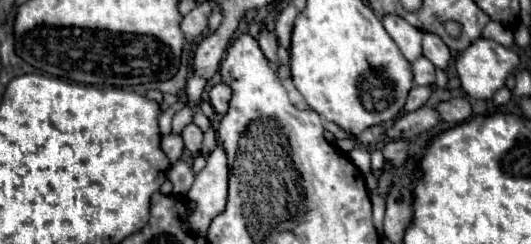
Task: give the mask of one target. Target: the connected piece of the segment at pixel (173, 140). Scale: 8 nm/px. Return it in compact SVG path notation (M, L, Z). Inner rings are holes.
M168 134L168 136L162 136L162 150L168 154L168 158L172 162L180 160L182 156L182 150L184 150L184 142L182 142L182 136L180 134Z

